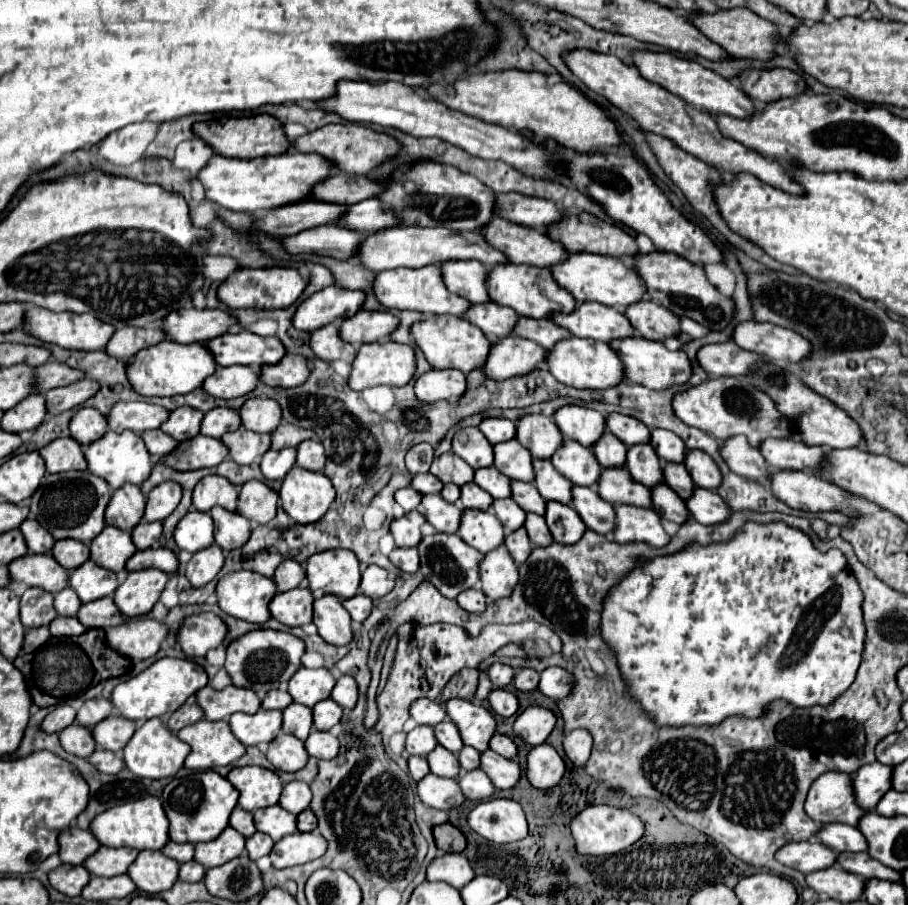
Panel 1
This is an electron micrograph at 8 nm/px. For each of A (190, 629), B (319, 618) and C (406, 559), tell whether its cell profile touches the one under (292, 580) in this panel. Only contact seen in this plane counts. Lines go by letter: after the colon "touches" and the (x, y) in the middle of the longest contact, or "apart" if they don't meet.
A: apart
B: apart
C: apart

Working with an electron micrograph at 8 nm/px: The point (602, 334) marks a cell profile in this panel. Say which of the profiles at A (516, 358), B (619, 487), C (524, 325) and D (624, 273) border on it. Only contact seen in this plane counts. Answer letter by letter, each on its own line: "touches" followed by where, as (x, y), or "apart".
A: apart
B: apart
C: touches (562, 326)
D: touches (601, 304)

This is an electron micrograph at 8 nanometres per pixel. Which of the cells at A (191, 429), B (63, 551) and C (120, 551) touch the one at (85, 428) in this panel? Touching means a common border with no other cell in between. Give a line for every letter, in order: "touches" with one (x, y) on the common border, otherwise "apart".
A: apart
B: apart
C: apart

